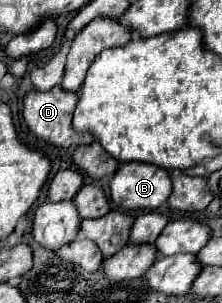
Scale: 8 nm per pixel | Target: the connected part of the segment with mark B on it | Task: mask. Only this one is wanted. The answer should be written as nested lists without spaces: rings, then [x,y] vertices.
[[[144,162],[120,164],[110,182],[110,200],[118,210],[158,210],[170,196],[170,174]]]

